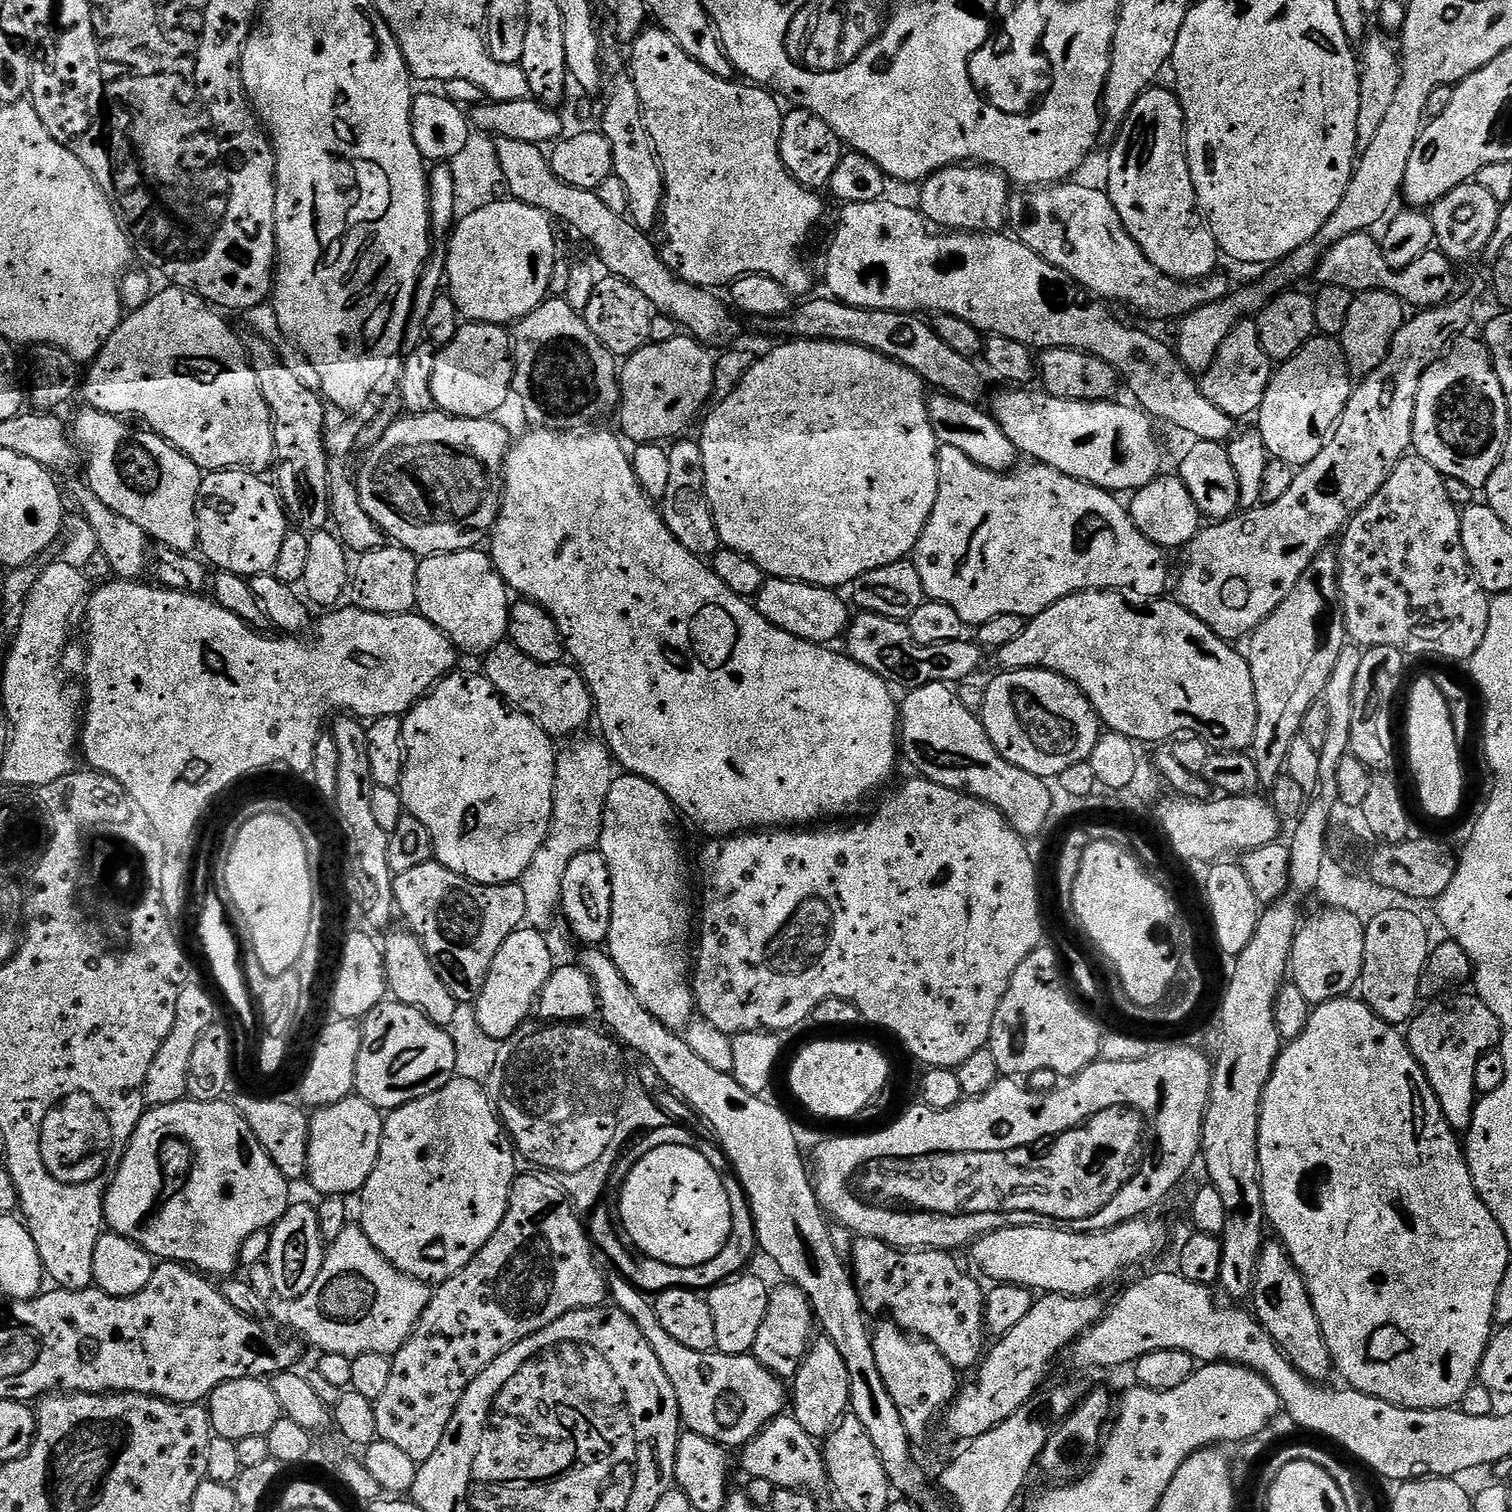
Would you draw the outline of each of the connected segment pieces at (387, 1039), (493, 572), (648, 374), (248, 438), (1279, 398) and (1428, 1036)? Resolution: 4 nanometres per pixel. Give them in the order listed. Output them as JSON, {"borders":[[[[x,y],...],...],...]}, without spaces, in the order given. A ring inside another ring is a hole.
{"borders":[[[[388,998],[363,1017],[362,1046],[356,1063],[355,1095],[375,1108],[391,1110],[429,1096],[456,1076],[455,1043],[447,1027],[440,1027],[410,1005]]],[[[468,548],[464,552],[443,552],[426,556],[418,566],[416,608],[438,630],[450,638],[461,653],[483,658],[494,646],[505,643],[508,635],[510,589],[492,564],[487,551]]],[[[678,334],[670,338],[670,342],[649,342],[627,357],[618,372],[619,431],[625,437],[628,435],[633,445],[668,442],[687,433],[684,431],[695,422],[696,415],[698,420],[701,413],[709,407],[708,400],[713,399],[716,360],[711,354],[713,355],[699,340],[693,340],[687,334]]],[[[168,286],[165,289],[165,292],[158,293],[159,291],[157,291],[152,294],[141,308],[136,311],[129,311],[116,327],[116,332],[110,334],[110,338],[102,346],[102,350],[96,356],[96,359],[91,361],[89,368],[92,369],[89,370],[88,377],[85,375],[82,380],[82,396],[84,394],[85,398],[88,399],[85,400],[87,407],[97,408],[99,412],[121,418],[141,416],[145,420],[143,423],[151,431],[163,436],[169,444],[173,444],[178,451],[190,457],[205,473],[243,470],[264,474],[268,467],[270,467],[269,469],[273,467],[274,461],[277,459],[274,430],[272,429],[272,412],[262,394],[256,372],[252,369],[252,362],[248,358],[248,353],[244,350],[241,337],[232,333],[231,326],[220,317],[223,315],[219,311],[213,310],[208,301],[201,298],[198,293],[189,292],[186,288],[175,286]]],[[[1323,334],[1313,336],[1307,344],[1302,346],[1302,350],[1298,350],[1298,354],[1283,361],[1275,369],[1270,386],[1266,390],[1266,398],[1262,398],[1262,406],[1258,413],[1258,427],[1269,457],[1293,466],[1314,462],[1314,458],[1318,458],[1322,450],[1324,441],[1328,439],[1339,422],[1346,402],[1352,397],[1353,387],[1354,373],[1348,366],[1344,347],[1340,345],[1339,339]]],[[[1475,994],[1444,999],[1433,999],[1429,1008],[1421,1007],[1413,1015],[1406,1028],[1406,1039],[1442,1106],[1442,1114],[1446,1114],[1446,1122],[1456,1133],[1464,1134],[1472,1127],[1472,1109],[1478,1099],[1474,1070],[1478,1058],[1499,1045],[1500,1023],[1490,1006]]]]}

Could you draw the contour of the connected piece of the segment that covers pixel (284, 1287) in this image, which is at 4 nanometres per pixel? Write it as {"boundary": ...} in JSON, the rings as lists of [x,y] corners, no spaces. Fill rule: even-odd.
{"boundary":[[[293,1203],[276,1227],[271,1229],[271,1234],[266,1263],[274,1278],[276,1296],[284,1299],[284,1302],[302,1298],[302,1294],[306,1294],[306,1290],[314,1286],[314,1278],[318,1278],[318,1270],[322,1270],[326,1251],[326,1241],[315,1207],[311,1203]]]}

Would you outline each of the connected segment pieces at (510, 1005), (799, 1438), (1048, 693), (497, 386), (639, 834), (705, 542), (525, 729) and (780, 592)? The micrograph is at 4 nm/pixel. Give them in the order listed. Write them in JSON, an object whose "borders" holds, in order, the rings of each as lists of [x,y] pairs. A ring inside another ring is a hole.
{"borders":[[[[522,926],[510,934],[510,938],[502,942],[502,950],[494,954],[490,974],[486,974],[486,986],[482,986],[480,996],[474,1002],[477,1024],[492,1042],[510,1039],[523,1026],[524,1019],[533,1015],[542,986],[546,986],[554,967],[548,938],[536,928]]],[[[781,1414],[771,1420],[749,1444],[744,1445],[739,1456],[745,1477],[766,1478],[766,1482],[776,1488],[817,1490],[825,1487],[828,1478],[821,1445],[813,1436],[806,1434],[802,1426],[798,1426],[796,1417],[791,1414]]],[[[1023,668],[1017,672],[1004,670],[999,674],[1001,676],[991,677],[988,680],[986,702],[984,703],[983,710],[978,715],[984,722],[984,729],[990,738],[990,742],[998,750],[998,754],[1002,754],[1002,758],[1006,758],[1006,762],[1026,770],[1026,774],[1034,774],[1035,776],[1043,776],[1045,778],[1057,778],[1074,763],[1082,763],[1091,757],[1094,746],[1102,734],[1102,725],[1100,717],[1096,715],[1096,711],[1090,706],[1086,694],[1082,690],[1078,690],[1078,686],[1074,682],[1070,682],[1065,676],[1060,676],[1057,672],[1048,672],[1044,668]]],[[[475,322],[461,323],[458,334],[449,344],[439,349],[434,362],[434,402],[436,408],[442,412],[449,412],[452,416],[474,418],[482,420],[497,415],[496,411],[507,402],[508,396],[514,392],[514,344],[503,327],[498,324],[478,324]]],[[[631,774],[617,775],[612,781],[610,794],[604,803],[604,829],[600,835],[598,851],[606,858],[612,883],[612,921],[608,931],[606,951],[612,957],[614,966],[618,966],[622,978],[626,978],[626,982],[632,987],[632,992],[638,998],[638,1002],[642,1002],[642,1006],[650,1010],[650,1014],[654,1014],[654,1018],[658,1018],[658,1022],[662,1022],[667,1028],[683,1030],[694,1019],[694,997],[690,983],[690,952],[688,956],[688,939],[691,936],[693,939],[694,936],[694,916],[692,920],[692,908],[688,905],[692,900],[691,894],[688,893],[688,860],[684,857],[684,844],[680,841],[679,830],[676,829],[676,819],[678,820],[676,807],[672,805],[670,798],[666,798],[666,794],[662,794],[662,790],[658,790],[658,786],[654,786],[654,782]]],[[[688,438],[677,439],[668,448],[670,475],[666,494],[664,499],[659,501],[658,507],[670,534],[674,534],[674,538],[678,538],[678,542],[682,542],[682,546],[686,546],[686,550],[690,550],[690,554],[701,558],[711,558],[720,551],[722,545],[718,526],[712,517],[712,508],[708,505],[708,499],[704,497],[704,487],[706,486],[704,455],[695,439],[684,439]]],[[[453,670],[432,689],[428,695],[412,707],[403,717],[404,722],[404,769],[400,779],[399,794],[407,815],[418,818],[426,830],[430,830],[430,838],[434,842],[435,863],[446,866],[446,870],[454,870],[454,874],[465,876],[476,884],[515,884],[521,874],[534,862],[534,854],[548,837],[548,827],[552,821],[552,803],[554,802],[554,786],[556,785],[556,757],[558,748],[553,737],[548,736],[532,721],[531,716],[513,710],[508,701],[500,695],[500,691],[489,682],[487,676],[476,672],[460,672]]],[[[768,578],[765,579],[760,593],[758,593],[756,597],[754,597],[754,603],[758,611],[760,611],[760,613],[762,614],[762,618],[766,618],[766,622],[770,622],[774,626],[778,626],[782,630],[786,630],[790,634],[794,634],[800,640],[805,640],[806,642],[810,642],[811,644],[822,644],[828,646],[833,643],[831,640],[836,640],[839,638],[839,636],[841,639],[841,637],[843,637],[845,633],[847,633],[850,623],[850,611],[848,612],[849,605],[846,603],[846,600],[846,605],[844,605],[844,600],[842,597],[840,597],[840,595],[841,593],[839,591],[833,590],[831,588],[819,588],[816,584],[804,584],[800,580],[778,580],[775,578]]]]}

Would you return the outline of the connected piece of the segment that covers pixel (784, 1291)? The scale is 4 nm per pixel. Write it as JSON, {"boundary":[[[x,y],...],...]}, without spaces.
{"boundary":[[[779,1284],[777,1288],[769,1291],[766,1318],[762,1318],[762,1327],[758,1330],[758,1338],[754,1338],[751,1355],[776,1376],[795,1377],[813,1339],[812,1328],[814,1329],[812,1307],[804,1291],[796,1284]]]}

